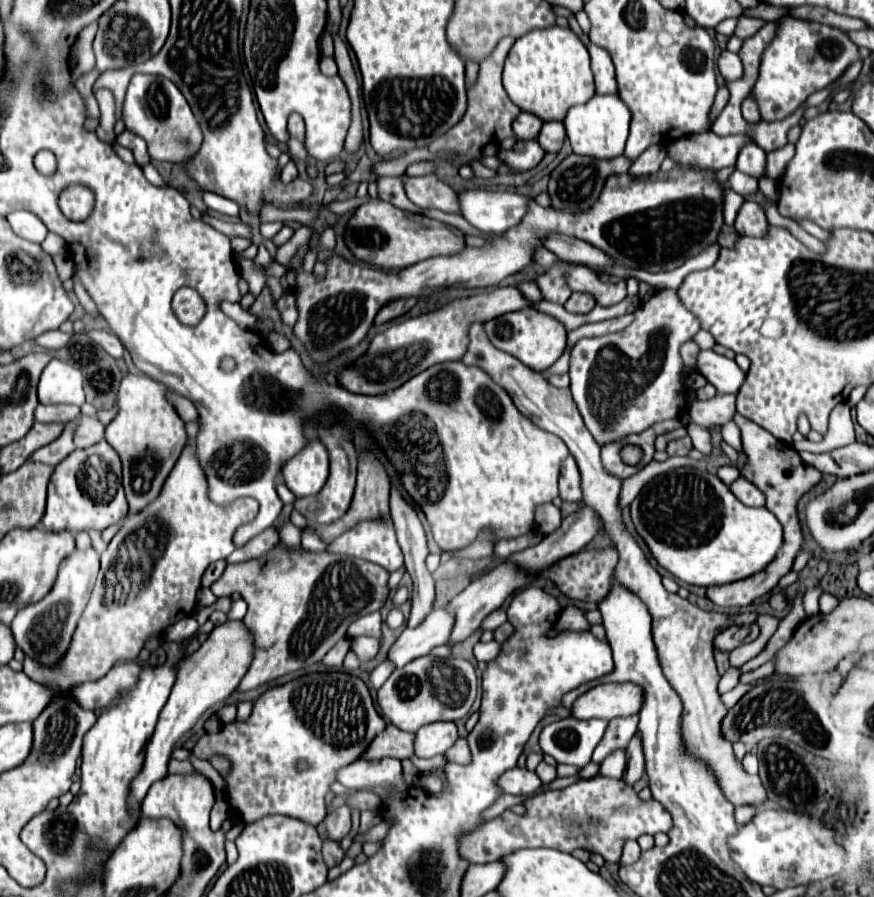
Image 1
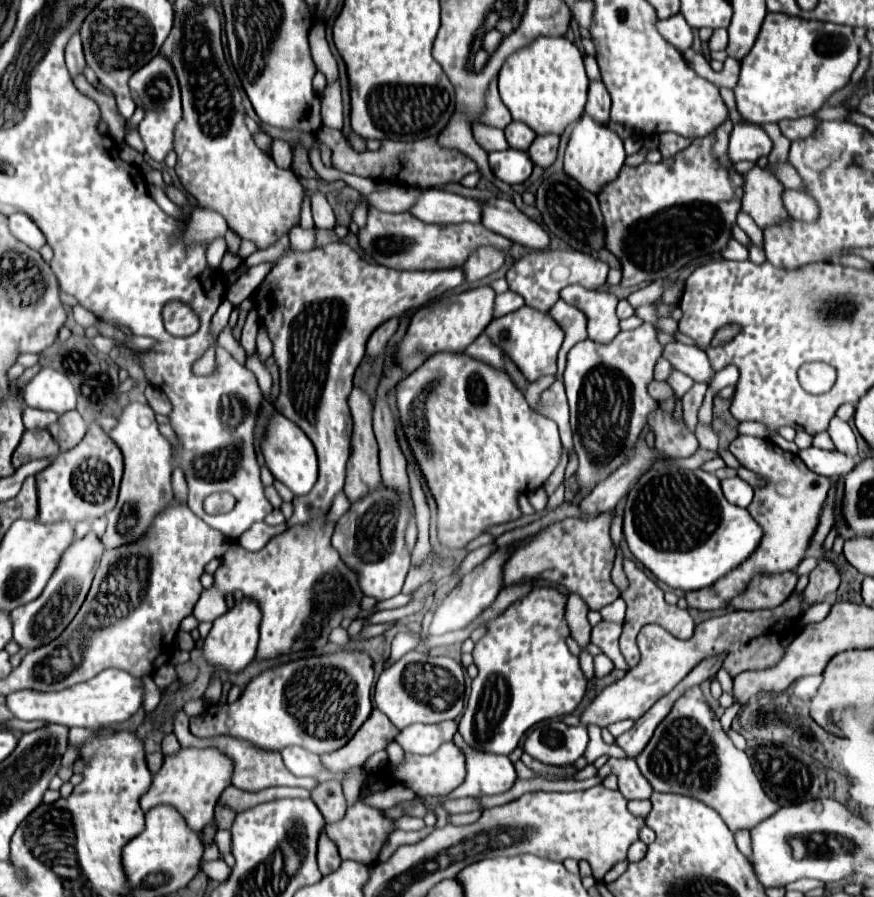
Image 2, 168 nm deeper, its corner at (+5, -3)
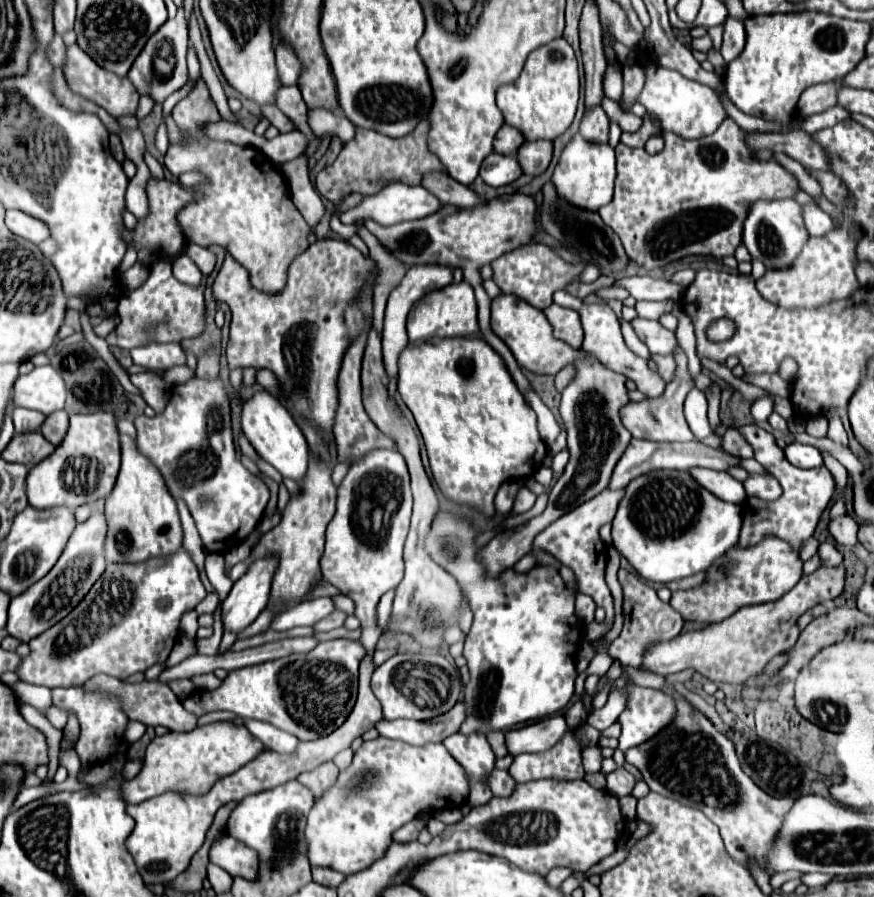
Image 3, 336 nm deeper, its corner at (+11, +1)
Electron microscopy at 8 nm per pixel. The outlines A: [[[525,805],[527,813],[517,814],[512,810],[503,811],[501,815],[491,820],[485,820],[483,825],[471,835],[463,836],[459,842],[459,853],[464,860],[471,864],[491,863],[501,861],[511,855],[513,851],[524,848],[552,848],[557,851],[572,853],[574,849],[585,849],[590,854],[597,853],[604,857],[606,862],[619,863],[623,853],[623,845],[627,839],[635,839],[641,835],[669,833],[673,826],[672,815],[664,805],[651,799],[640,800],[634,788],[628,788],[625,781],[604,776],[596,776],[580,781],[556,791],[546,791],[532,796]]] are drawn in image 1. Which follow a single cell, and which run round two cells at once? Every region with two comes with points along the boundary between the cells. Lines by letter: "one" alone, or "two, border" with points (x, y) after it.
A: one

